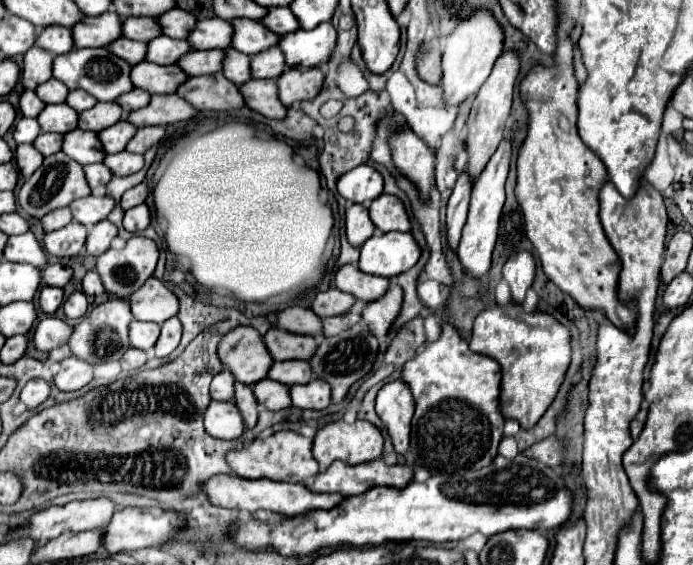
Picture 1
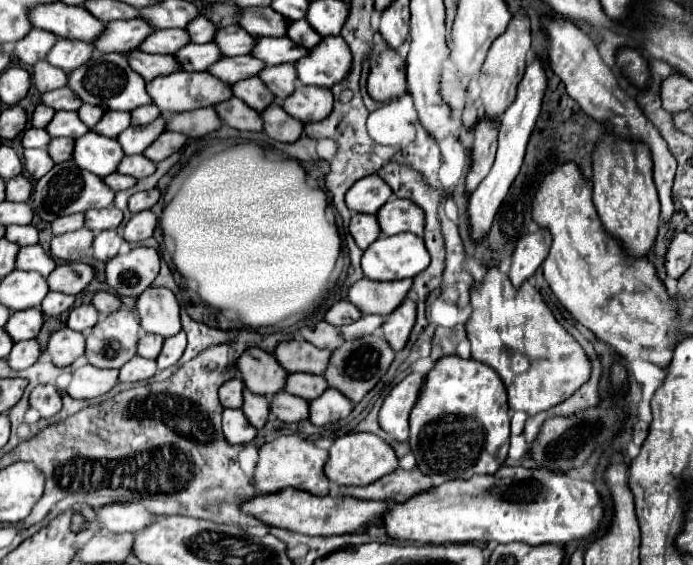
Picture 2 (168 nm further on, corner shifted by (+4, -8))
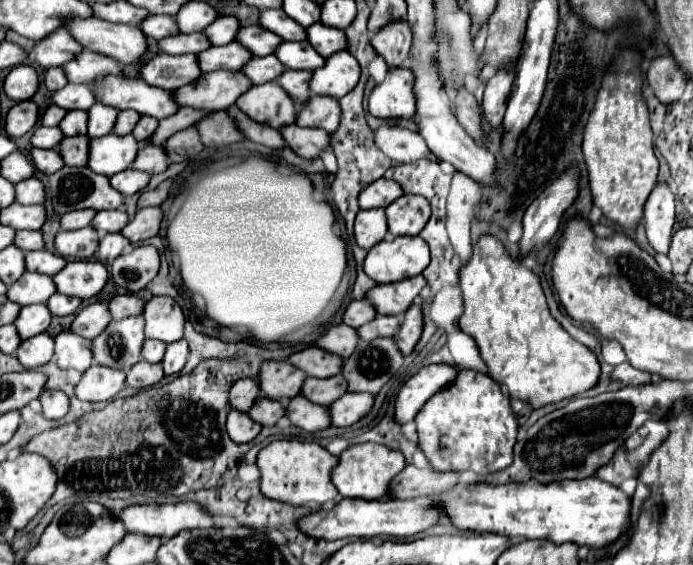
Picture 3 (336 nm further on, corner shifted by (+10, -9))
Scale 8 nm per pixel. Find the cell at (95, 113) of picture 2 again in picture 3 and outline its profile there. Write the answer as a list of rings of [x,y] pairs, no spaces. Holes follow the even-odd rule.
[[[96,103],[94,107],[90,107],[90,111],[88,111],[88,115],[90,115],[88,135],[90,137],[102,137],[102,135],[112,133],[112,127],[116,125],[118,113],[120,113],[120,109],[108,107],[104,103]]]

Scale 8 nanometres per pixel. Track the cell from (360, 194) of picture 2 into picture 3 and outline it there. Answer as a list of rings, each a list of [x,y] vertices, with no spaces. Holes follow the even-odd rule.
[[[378,179],[370,183],[362,193],[360,193],[360,209],[376,209],[376,207],[388,207],[394,203],[396,197],[402,197],[404,191],[396,181],[390,179]]]

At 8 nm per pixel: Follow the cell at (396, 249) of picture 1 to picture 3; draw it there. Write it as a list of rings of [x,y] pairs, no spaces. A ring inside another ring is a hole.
[[[388,237],[368,251],[364,271],[378,285],[420,275],[430,265],[428,243],[422,237]]]

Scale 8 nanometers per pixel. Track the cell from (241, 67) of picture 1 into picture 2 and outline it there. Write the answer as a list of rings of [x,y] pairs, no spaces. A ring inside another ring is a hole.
[[[258,76],[244,78],[242,82],[232,84],[232,90],[234,90],[234,96],[238,96],[240,100],[244,100],[256,112],[264,110],[274,100],[274,96],[266,90],[266,86],[262,84],[262,80]]]

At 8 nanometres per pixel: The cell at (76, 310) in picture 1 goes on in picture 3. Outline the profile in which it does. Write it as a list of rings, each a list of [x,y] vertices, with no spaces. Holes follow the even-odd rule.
[[[94,303],[94,305],[84,307],[76,315],[70,329],[80,337],[94,339],[96,335],[100,335],[100,331],[104,331],[104,327],[108,327],[110,321],[112,321],[112,315],[108,311],[108,305],[106,303]]]

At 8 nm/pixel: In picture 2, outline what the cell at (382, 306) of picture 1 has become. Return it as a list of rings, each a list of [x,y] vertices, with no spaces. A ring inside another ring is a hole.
[[[410,296],[402,300],[402,306],[398,306],[398,310],[386,316],[386,322],[380,328],[380,334],[386,338],[386,342],[394,352],[402,350],[404,344],[408,342],[414,320],[416,320],[416,302]]]

